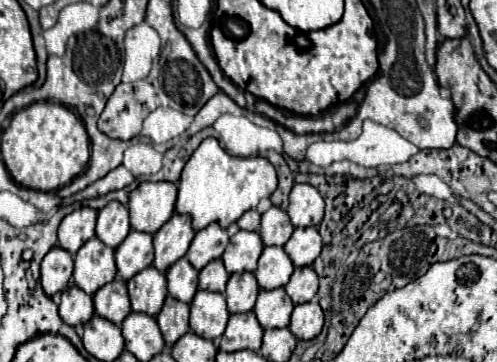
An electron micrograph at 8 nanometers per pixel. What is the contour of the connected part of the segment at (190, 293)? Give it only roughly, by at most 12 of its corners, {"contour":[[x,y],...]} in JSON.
{"contour":[[186,257],[166,271],[168,293],[190,303],[198,291],[198,271]]}

